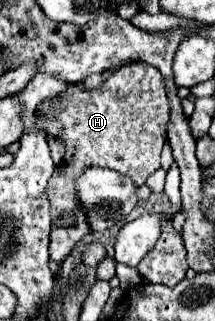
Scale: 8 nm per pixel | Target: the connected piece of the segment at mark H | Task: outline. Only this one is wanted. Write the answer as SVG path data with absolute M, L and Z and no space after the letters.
M137 61L121 67L101 85L101 89L85 91L77 85L71 85L61 93L63 99L65 95L69 101L57 119L65 125L61 139L67 145L67 153L47 183L47 199L51 203L49 255L57 263L63 263L75 243L81 241L75 179L87 167L101 165L119 169L119 165L125 165L125 175L129 175L137 185L143 185L147 177L159 169L159 155L167 139L169 123L169 103L163 77L159 69L147 63Z

